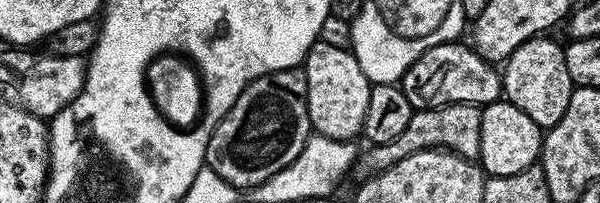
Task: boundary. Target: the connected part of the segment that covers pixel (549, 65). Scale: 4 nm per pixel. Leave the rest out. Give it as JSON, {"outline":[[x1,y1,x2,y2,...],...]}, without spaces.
{"outline":[[535,36,520,44,520,48,506,59,501,75,505,101,520,108,520,112,529,116,537,126,552,127,560,116,564,116,575,84,568,76,565,49,561,45,558,47,550,36]]}

